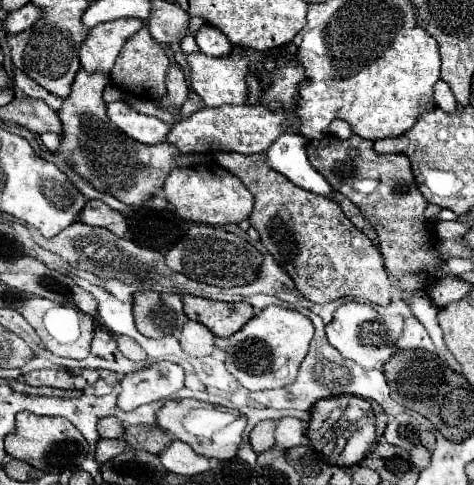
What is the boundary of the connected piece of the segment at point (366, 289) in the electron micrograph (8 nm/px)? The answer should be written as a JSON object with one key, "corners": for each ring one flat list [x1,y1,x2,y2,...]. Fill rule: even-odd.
{"corners":[[214,154,214,160,238,176,248,190,254,196,254,208,248,216,250,226,258,230,260,240,264,248,274,256,274,260,288,272,288,276,294,280,298,292,316,304,326,304,336,298,364,298,372,302,374,306,388,306,390,304,390,280,384,270,382,254,376,250,376,246,370,242,362,230,358,230,340,210,340,206,330,200,322,198,318,194,310,194,308,190,302,190,300,186,294,186,286,176,278,174,276,170,270,170,266,166,266,154]]}

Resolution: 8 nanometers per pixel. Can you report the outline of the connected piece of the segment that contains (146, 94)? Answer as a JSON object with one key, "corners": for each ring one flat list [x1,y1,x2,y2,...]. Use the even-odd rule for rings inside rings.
{"corners":[[144,26,140,32,136,32,132,38,126,40,124,48,120,50,114,68,110,70,110,80,116,88,120,88,126,94,132,94,140,100,156,100,162,94,166,94,166,86,164,86,164,78,170,66,170,58,168,52,154,42,154,38,150,36,148,28]]}

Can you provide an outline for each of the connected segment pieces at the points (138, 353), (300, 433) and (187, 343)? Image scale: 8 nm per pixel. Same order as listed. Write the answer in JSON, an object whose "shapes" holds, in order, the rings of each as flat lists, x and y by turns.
{"shapes":[[[114,336,114,340,118,342,118,350,120,350,126,358,130,358,130,360,134,360,134,362,146,360,146,352,144,352,132,338,126,338,126,336]],[[282,418,282,420,278,420,276,432,274,432,276,446,282,448,282,450,288,450,288,448,300,446,300,444,308,444,306,428,308,428,308,422,302,422,298,418]],[[188,320,184,324,178,338,180,338,180,346,190,356,206,356,214,350,214,334,206,326,194,320]]]}

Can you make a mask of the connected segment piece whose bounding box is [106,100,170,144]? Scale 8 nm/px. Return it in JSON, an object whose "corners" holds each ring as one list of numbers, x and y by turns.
{"corners":[[112,102,106,106,106,114,126,136,142,144,158,144,166,140,170,126,158,120,156,116,146,116,130,108,126,102]]}

